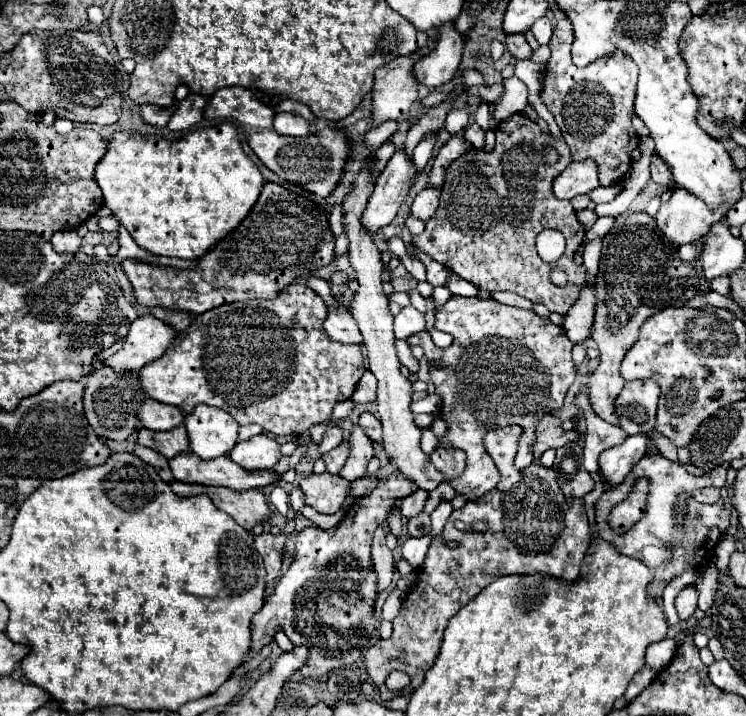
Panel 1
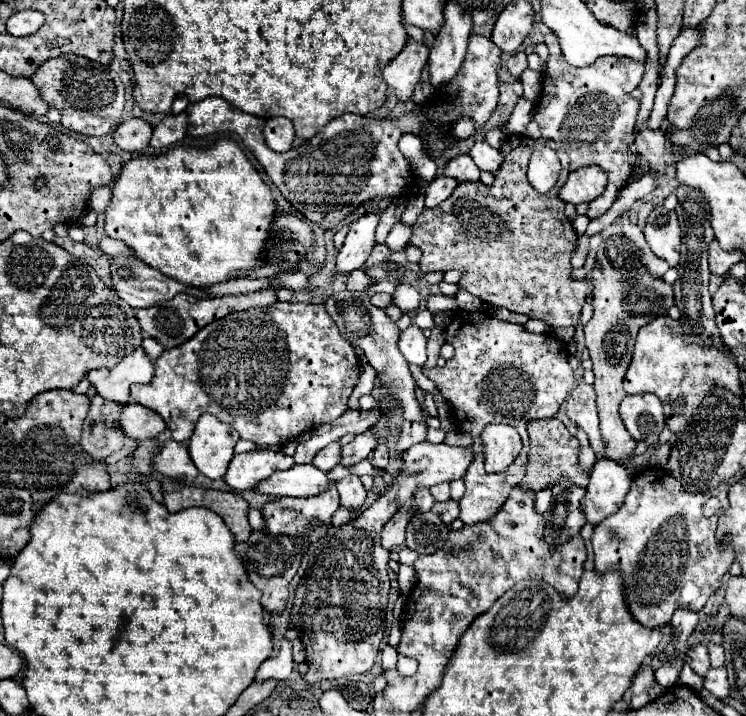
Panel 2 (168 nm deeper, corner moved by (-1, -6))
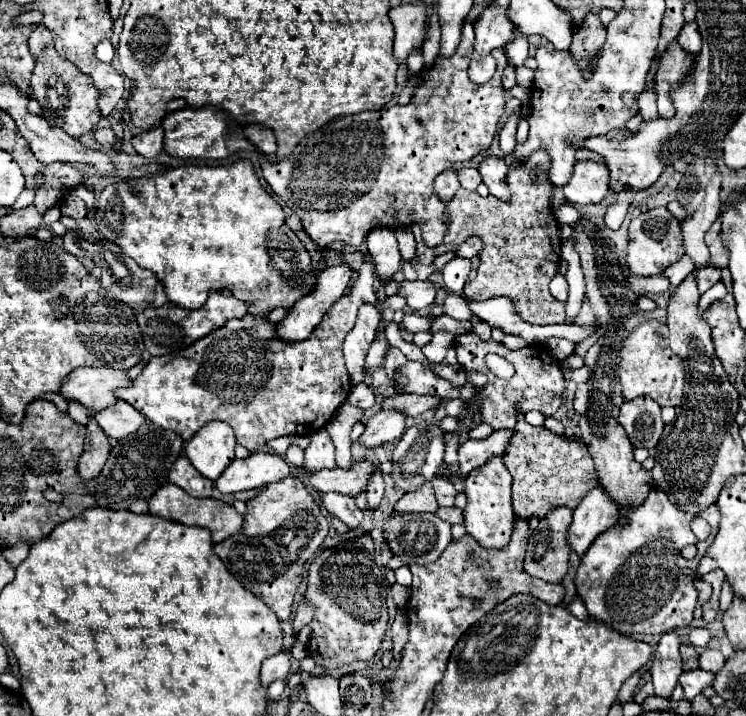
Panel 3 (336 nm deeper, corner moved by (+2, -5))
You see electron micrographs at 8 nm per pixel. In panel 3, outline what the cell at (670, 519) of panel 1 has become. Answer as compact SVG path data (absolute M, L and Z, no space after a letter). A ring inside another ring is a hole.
M651 489L647 501L641 507L629 511L629 525L621 527L617 523L613 529L601 533L589 547L587 555L583 555L581 559L575 585L577 595L585 603L589 615L623 635L667 633L673 629L689 627L695 619L695 609L699 603L695 579L701 579L713 587L711 599L701 605L701 617L707 625L711 625L719 613L725 575L718 570L701 577L697 575L697 565L715 539L720 520L721 514L715 504L696 515L683 513L673 503L669 503L667 495L661 489ZM695 516L706 520L711 530L709 539L703 541L701 547L697 547L697 557L693 561L687 561L679 553L683 545L699 543L699 539L691 531L691 521Z

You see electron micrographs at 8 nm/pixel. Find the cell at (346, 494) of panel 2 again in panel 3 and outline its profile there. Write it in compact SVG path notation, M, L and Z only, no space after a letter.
M325 493L321 497L321 507L325 507L331 517L343 521L349 529L357 529L363 521L363 511L357 509L353 497L339 495L339 493Z

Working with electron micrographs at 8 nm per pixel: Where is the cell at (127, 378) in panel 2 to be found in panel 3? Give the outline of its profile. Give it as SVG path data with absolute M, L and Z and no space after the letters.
M79 367L65 379L59 389L59 395L65 401L77 401L87 409L103 411L117 403L117 397L111 391L129 385L131 379L125 371L113 371L111 367Z

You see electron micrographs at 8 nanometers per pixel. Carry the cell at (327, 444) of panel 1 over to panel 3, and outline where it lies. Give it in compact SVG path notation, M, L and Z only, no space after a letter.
M321 429L311 437L309 447L305 449L303 469L321 471L321 469L333 469L333 467L335 467L335 447L327 431Z

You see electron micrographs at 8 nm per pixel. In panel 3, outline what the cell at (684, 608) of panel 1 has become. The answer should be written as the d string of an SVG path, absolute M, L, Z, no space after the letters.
M669 631L661 637L655 655L653 655L653 665L651 665L651 679L655 687L655 695L669 699L679 675L683 673L681 669L681 655L679 655L679 637Z

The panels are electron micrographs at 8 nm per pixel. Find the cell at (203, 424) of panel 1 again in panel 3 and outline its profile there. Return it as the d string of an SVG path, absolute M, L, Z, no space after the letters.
M211 421L187 443L185 457L207 479L215 481L235 459L235 433L227 423Z

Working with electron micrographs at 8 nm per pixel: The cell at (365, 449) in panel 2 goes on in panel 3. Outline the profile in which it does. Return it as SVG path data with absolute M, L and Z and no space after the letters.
M379 411L369 419L365 433L359 437L359 441L367 449L373 449L383 443L391 443L403 435L405 419L407 417L401 415L399 411Z

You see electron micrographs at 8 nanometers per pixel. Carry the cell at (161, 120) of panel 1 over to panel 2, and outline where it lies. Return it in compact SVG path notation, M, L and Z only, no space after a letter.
M144 118L124 120L114 130L114 142L128 152L142 152L148 146L148 138L152 138L154 126Z

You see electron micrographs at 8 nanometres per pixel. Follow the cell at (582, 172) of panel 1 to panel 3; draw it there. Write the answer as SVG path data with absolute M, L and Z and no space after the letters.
M579 161L573 167L571 179L563 185L565 199L575 205L601 203L609 193L609 169L605 163Z

